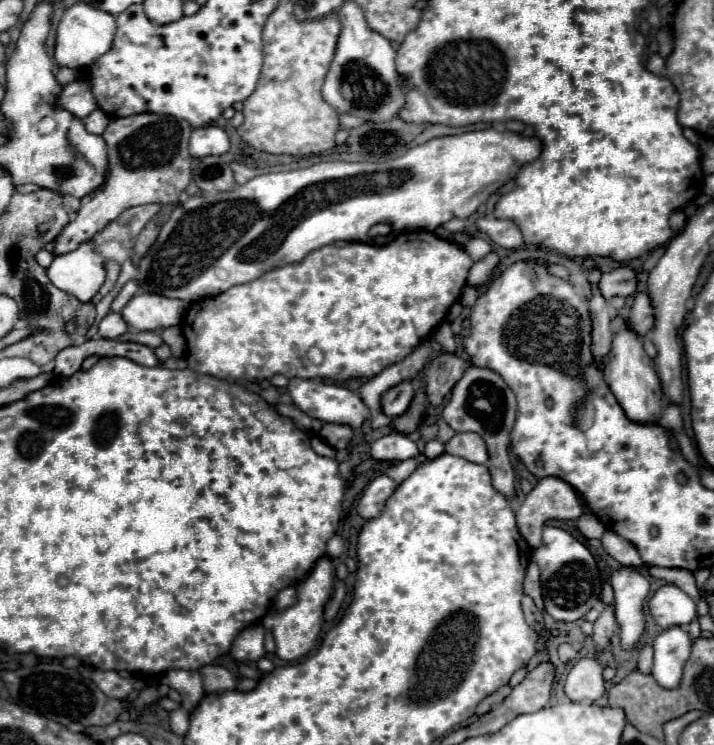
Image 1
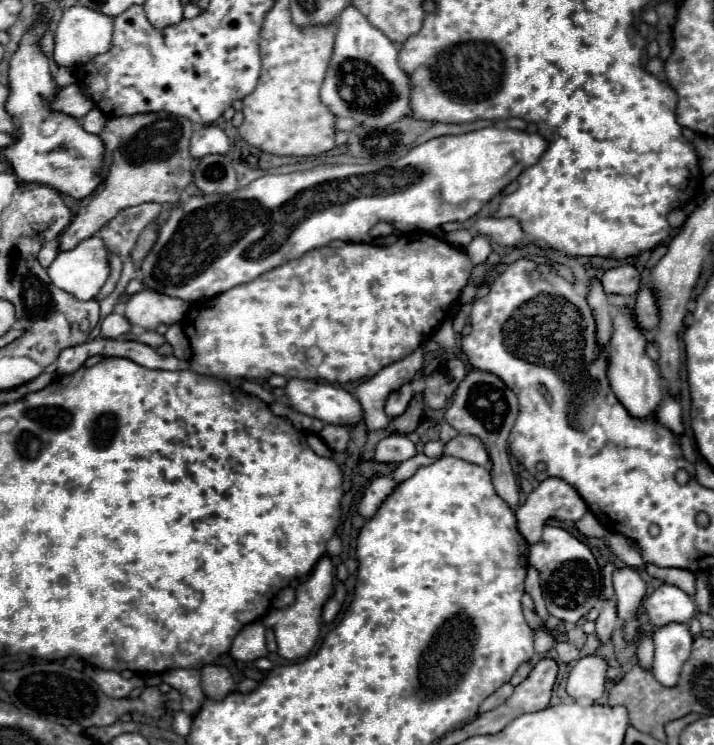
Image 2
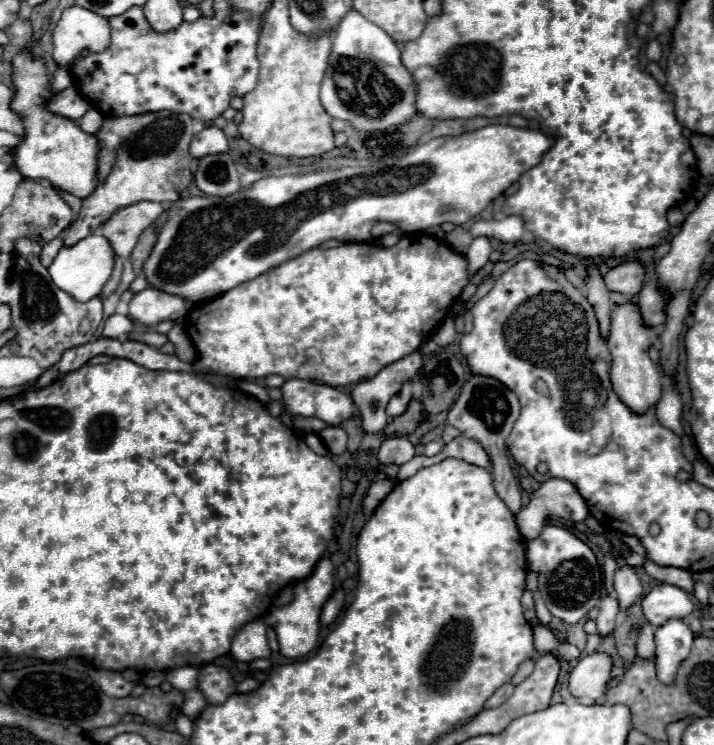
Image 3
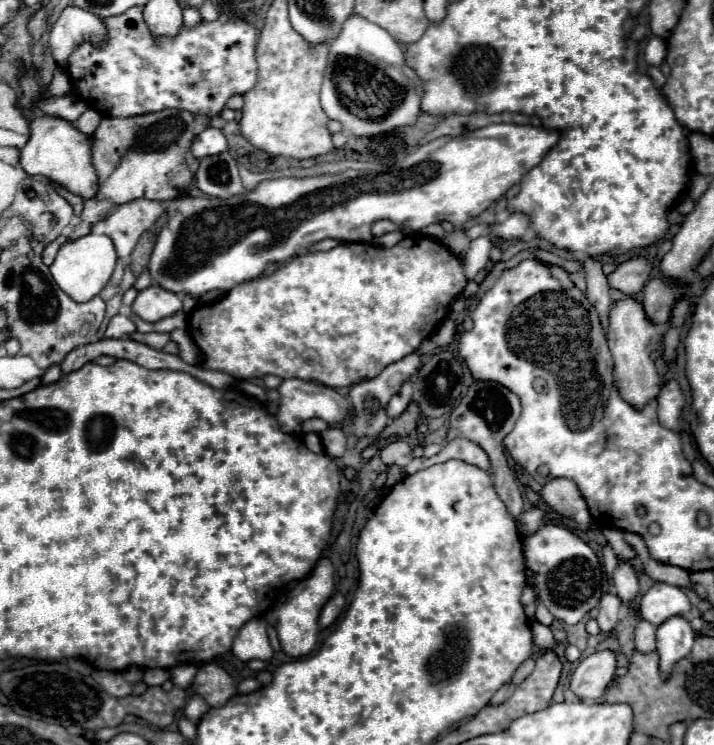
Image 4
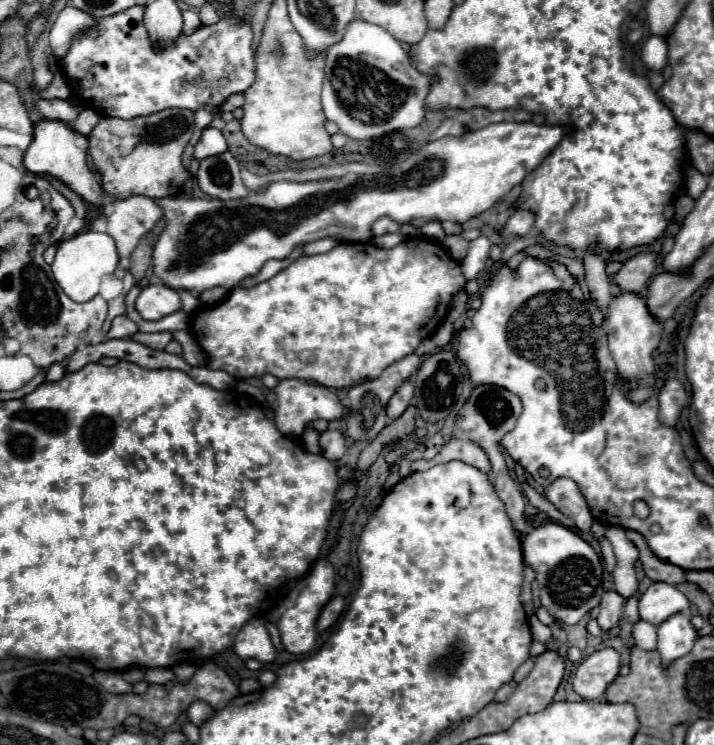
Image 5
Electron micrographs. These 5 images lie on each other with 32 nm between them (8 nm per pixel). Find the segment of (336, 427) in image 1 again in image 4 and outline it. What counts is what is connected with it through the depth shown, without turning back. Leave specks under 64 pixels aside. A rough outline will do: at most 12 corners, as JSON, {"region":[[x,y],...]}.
{"region":[[340,428],[320,432],[326,456],[340,458],[346,452],[346,436]]}

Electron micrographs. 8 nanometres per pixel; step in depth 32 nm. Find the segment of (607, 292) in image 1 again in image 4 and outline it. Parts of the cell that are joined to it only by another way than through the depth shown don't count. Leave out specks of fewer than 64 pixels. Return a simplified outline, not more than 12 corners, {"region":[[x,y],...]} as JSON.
{"region":[[646,256],[622,262],[608,276],[612,288],[634,296],[652,272]]}

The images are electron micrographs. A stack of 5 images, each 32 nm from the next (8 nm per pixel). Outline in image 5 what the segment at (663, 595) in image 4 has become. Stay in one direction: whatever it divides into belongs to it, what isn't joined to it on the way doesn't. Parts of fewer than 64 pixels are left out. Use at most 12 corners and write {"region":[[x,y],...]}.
{"region":[[654,582],[640,596],[640,620],[658,626],[688,610],[676,586]]}

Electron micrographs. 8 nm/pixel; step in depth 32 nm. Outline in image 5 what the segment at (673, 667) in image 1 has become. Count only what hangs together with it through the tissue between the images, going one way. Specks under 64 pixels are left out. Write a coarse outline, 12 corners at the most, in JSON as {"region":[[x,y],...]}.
{"region":[[686,612],[658,626],[662,662],[686,656],[698,634]]}

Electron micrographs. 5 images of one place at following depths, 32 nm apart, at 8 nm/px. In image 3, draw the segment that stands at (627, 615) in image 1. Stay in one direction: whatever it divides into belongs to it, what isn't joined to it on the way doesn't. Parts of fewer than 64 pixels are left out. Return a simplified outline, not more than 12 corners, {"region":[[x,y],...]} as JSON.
{"region":[[632,566],[614,574],[614,590],[622,608],[642,596],[642,584]]}

